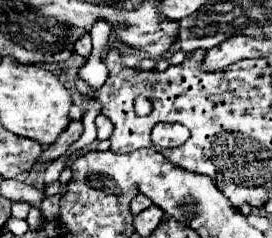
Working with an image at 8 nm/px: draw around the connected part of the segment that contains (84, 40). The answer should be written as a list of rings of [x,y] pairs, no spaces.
[[[86,34],[86,36],[80,36],[80,38],[78,38],[78,42],[74,44],[74,52],[76,52],[76,54],[80,54],[80,56],[84,56],[84,58],[92,52],[90,34]]]

